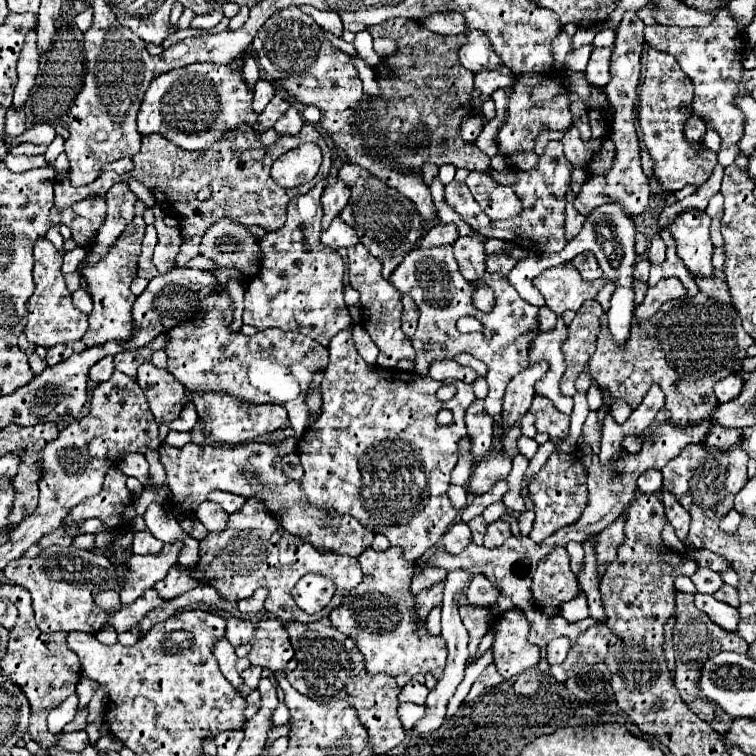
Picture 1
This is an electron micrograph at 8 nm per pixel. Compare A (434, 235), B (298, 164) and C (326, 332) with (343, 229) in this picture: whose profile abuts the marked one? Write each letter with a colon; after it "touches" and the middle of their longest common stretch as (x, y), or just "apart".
A: apart
B: apart
C: touches (324, 243)

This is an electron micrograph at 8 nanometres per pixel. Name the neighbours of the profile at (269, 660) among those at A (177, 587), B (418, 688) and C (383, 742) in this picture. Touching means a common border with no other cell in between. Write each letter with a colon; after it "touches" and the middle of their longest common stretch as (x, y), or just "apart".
A: apart
B: apart
C: touches (292, 648)

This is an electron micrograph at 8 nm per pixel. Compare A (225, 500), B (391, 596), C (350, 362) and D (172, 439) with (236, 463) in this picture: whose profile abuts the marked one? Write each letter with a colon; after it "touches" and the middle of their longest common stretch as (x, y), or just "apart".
A: touches (226, 492)
B: touches (362, 551)
C: touches (333, 513)
D: touches (175, 446)

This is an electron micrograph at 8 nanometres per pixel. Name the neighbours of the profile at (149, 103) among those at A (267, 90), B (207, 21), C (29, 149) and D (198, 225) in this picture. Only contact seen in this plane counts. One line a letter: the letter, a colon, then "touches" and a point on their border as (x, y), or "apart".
A: touches (252, 103)
B: apart
C: apart
D: touches (196, 149)

